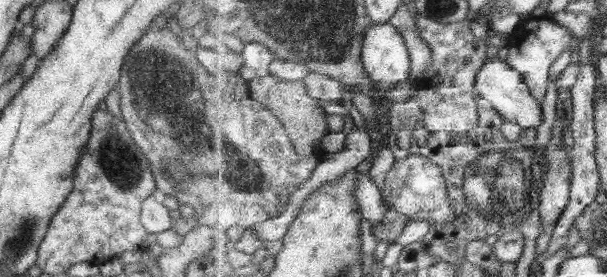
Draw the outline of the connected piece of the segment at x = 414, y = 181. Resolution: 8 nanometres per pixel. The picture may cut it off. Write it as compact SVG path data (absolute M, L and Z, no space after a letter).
M420 153L409 154L404 160L396 161L381 192L391 209L406 215L410 220L427 219L434 228L444 227L444 223L456 216L443 170Z

